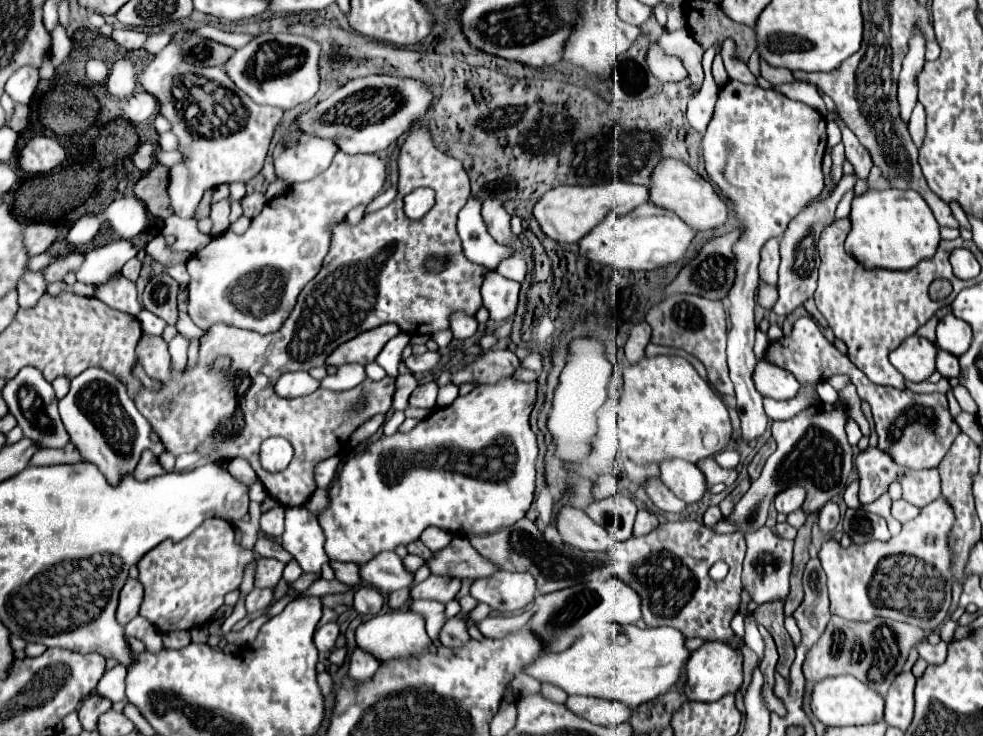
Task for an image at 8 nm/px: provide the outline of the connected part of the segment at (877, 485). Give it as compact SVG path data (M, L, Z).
M885 452L875 454L861 454L857 458L857 474L861 480L859 488L859 502L865 506L877 500L881 494L887 492L887 486L899 476L899 466L895 466L891 456Z

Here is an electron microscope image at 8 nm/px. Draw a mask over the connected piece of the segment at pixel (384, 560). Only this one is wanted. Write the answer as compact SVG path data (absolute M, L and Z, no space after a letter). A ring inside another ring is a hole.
M381 552L371 560L371 564L363 564L361 568L363 582L377 588L383 594L411 588L413 584L413 572L409 572L403 564L403 560L395 552Z

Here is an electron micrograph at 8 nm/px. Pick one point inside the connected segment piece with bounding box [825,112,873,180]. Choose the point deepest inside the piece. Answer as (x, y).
(856, 154)

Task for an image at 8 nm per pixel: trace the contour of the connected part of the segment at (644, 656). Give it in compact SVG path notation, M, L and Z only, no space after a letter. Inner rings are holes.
M619 626L617 630L611 630L607 634L599 636L583 636L579 638L567 652L559 654L545 654L533 660L525 672L541 682L551 682L559 688L563 688L567 694L583 694L583 696L595 696L595 698L607 698L629 706L639 706L649 700L655 700L663 694L667 694L679 680L681 672L691 656L691 650L685 646L685 636L677 628L661 626L661 628L637 628L637 626Z

